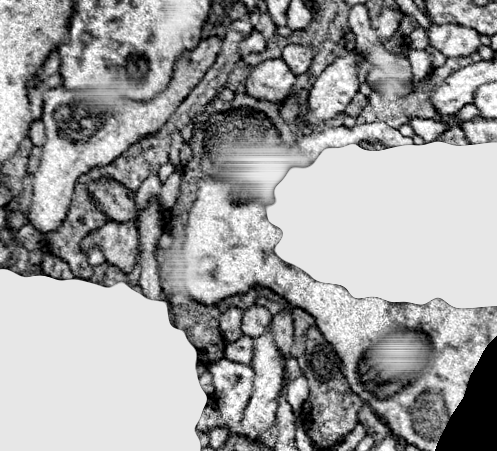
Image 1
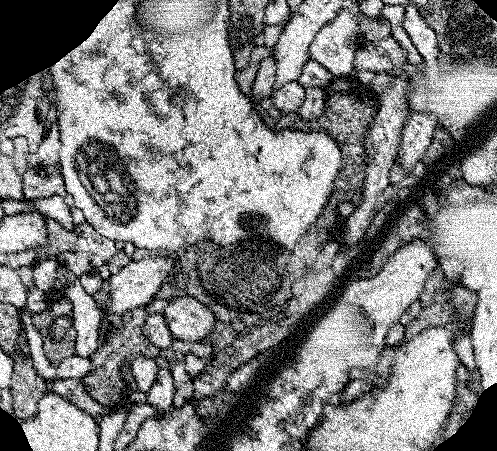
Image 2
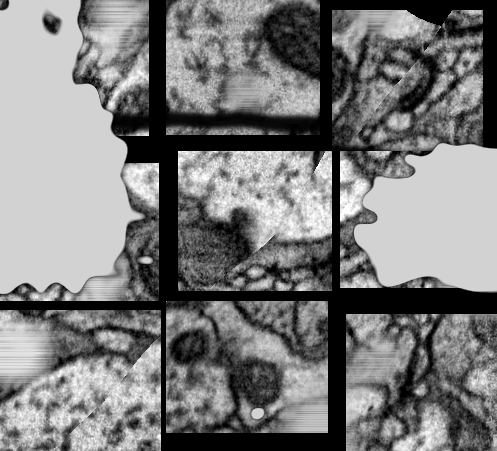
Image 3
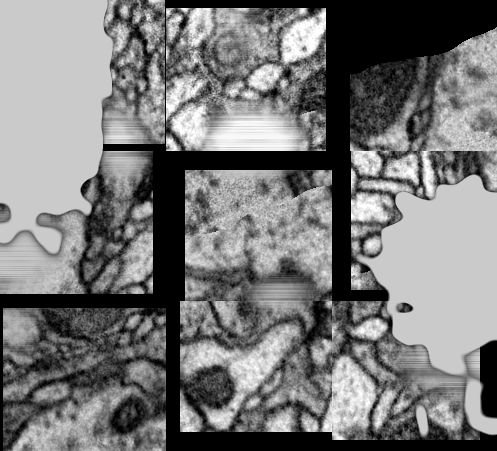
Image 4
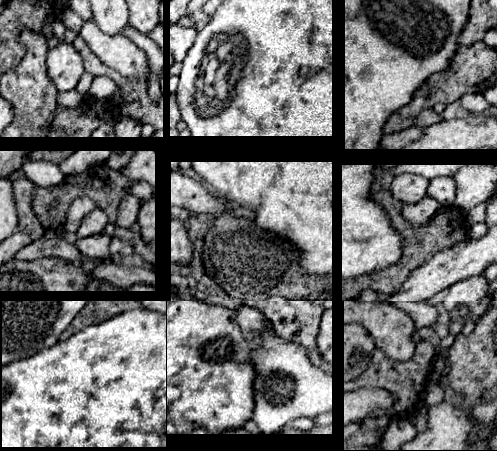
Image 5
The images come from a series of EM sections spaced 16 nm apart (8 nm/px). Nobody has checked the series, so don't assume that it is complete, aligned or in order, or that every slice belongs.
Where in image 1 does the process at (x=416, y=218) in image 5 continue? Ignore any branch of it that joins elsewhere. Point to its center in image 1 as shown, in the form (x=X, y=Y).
(x=229, y=322)

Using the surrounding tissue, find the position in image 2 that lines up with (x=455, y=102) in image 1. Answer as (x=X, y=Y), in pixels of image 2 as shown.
(x=20, y=222)

